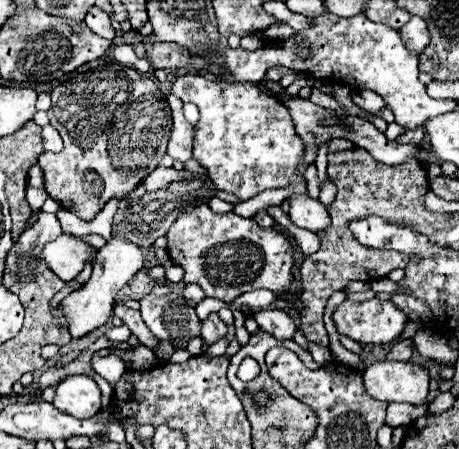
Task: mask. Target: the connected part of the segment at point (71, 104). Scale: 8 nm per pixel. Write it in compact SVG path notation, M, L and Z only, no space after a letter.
M123 65L97 67L75 75L71 81L55 87L51 97L53 103L47 115L51 125L59 131L65 147L59 153L43 153L39 157L45 189L61 203L61 207L69 209L83 221L91 221L107 201L133 191L153 169L161 165L161 159L167 153L169 133L173 129L171 109L153 79Z

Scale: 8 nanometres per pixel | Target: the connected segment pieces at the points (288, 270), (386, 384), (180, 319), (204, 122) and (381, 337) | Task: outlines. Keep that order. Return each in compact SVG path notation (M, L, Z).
M205 203L189 213L181 213L169 227L167 239L173 263L185 269L185 283L197 283L207 297L229 303L255 289L269 289L277 297L291 289L293 245L275 227L263 229L253 219L243 219L235 213L213 213Z
M383 361L367 367L363 381L367 393L377 401L403 401L421 405L427 399L431 377L421 365Z
M145 295L139 303L147 327L161 343L171 341L177 349L185 349L187 341L201 333L201 321L195 309L181 295Z
M201 75L179 77L173 83L173 93L199 109L193 159L209 169L209 177L219 191L247 201L265 189L289 187L305 147L283 103L259 91L253 83L209 81Z
M377 297L363 301L363 303L355 303L355 301L343 301L335 313L333 313L333 321L337 325L337 331L341 335L347 335L349 339L361 343L361 345L385 345L391 343L393 339L397 339L401 335L401 331L407 325L407 317L405 313L401 313L391 299L381 301Z

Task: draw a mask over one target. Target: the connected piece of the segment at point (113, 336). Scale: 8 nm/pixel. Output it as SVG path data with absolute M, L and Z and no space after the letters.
M121 325L121 327L111 327L105 337L109 337L109 339L115 341L115 343L125 343L125 341L129 339L129 335L131 335L129 327L127 327L127 325Z

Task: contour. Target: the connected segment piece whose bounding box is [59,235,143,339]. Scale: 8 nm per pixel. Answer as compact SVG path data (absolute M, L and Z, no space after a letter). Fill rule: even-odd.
M113 235L113 239L103 249L97 251L97 265L93 267L91 279L81 289L73 291L59 303L59 309L69 327L71 339L81 339L87 333L95 331L97 327L105 325L105 321L113 313L117 291L129 283L129 279L141 269L141 265L143 265L143 251L135 245L129 245L123 237Z

